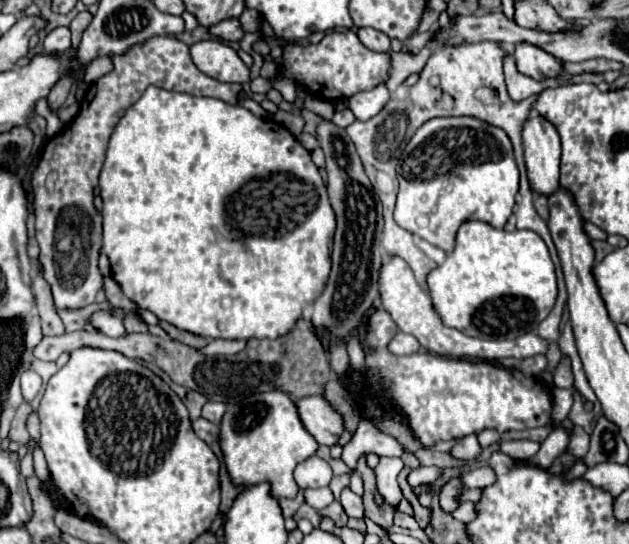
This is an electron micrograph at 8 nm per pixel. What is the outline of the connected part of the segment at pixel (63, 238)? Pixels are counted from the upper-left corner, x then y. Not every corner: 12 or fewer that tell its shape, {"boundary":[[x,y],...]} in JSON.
{"boundary":[[156,36],[114,56],[32,174],[56,308],[102,288],[94,186],[118,118],[150,84],[238,104],[242,84]]}

